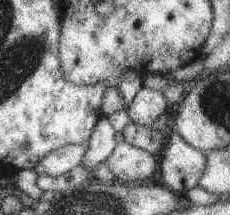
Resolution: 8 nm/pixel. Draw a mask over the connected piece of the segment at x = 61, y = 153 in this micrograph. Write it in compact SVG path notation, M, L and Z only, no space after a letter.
M90 142L85 144L70 144L52 152L37 168L39 175L61 176L84 164L86 154L90 149Z

